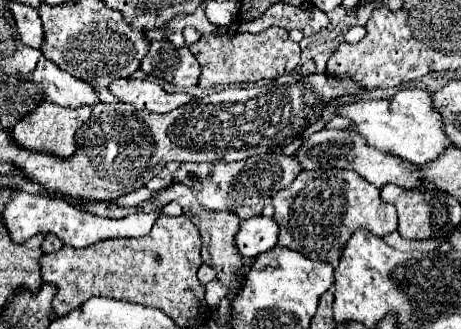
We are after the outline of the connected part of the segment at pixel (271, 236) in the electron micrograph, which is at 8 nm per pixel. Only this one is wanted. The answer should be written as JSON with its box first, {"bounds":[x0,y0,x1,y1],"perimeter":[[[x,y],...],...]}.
{"bounds":[236,216,276,258],"perimeter":[[[254,216],[240,222],[240,230],[236,234],[236,248],[244,258],[254,258],[276,246],[276,240],[276,222],[266,216]]]}

